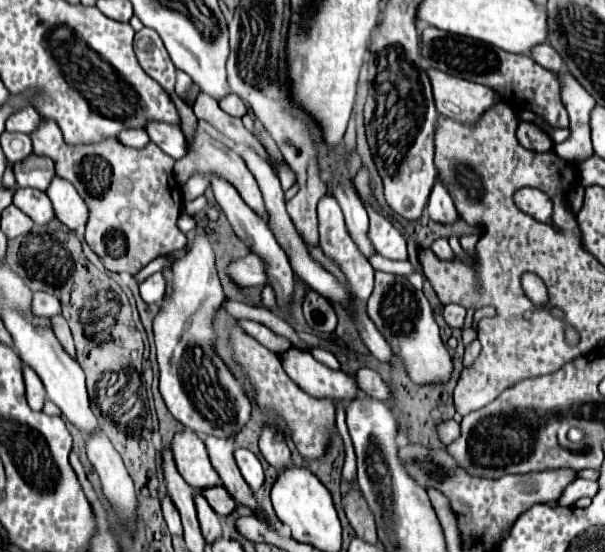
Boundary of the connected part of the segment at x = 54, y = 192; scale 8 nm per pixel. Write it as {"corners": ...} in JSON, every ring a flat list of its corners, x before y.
{"corners":[[55,178,47,188,47,196,55,206,57,220,61,220,69,230,77,230,87,224,89,208,85,200,77,194,75,186,71,186,71,182,65,182,63,178]]}

